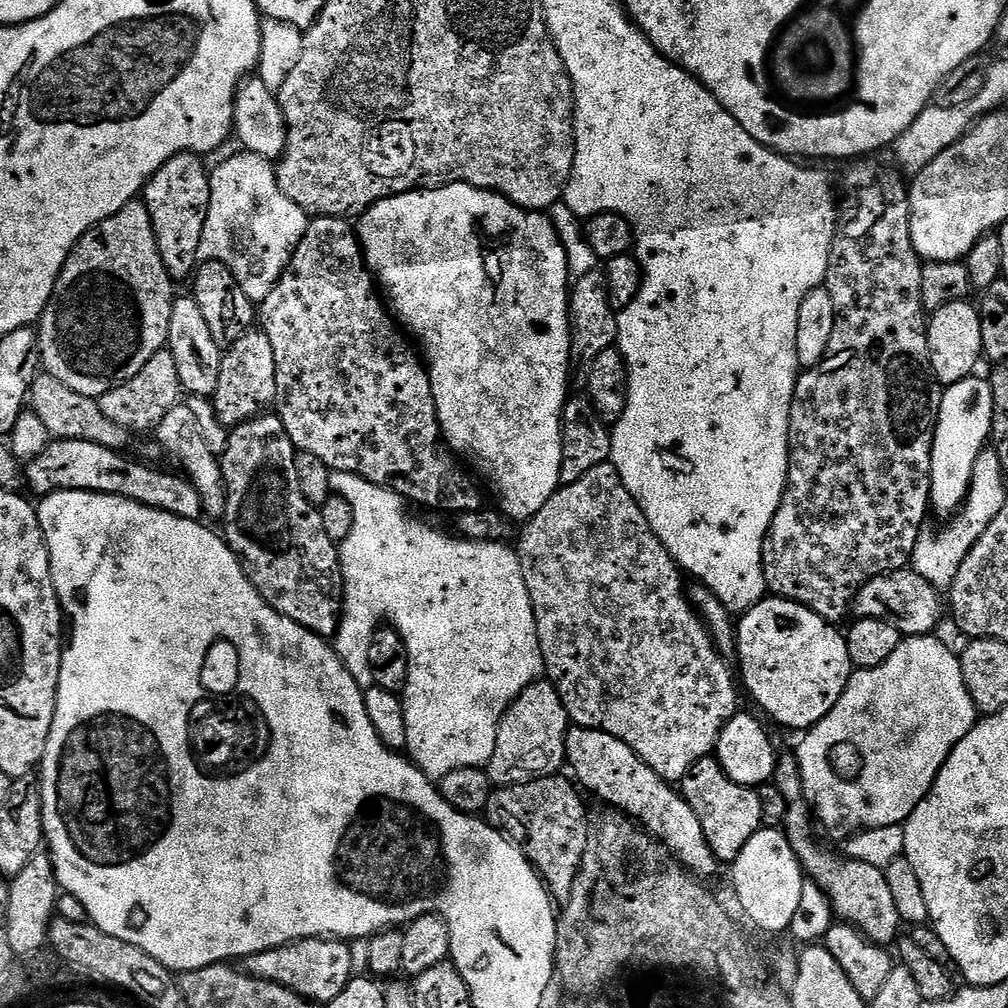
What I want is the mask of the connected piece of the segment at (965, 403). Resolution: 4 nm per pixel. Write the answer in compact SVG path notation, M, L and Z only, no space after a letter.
M973 374L962 382L954 382L943 389L940 397L940 413L936 419L936 433L932 443L930 462L930 486L932 499L930 508L945 518L960 511L968 499L968 487L974 474L974 462L978 454L985 451L992 435L992 391L987 379Z

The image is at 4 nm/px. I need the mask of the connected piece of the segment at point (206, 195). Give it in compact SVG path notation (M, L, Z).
M183 152L170 158L170 162L151 176L142 193L142 203L150 210L150 222L154 226L162 262L176 282L193 279L200 260L198 246L210 210L210 168L200 160L203 159L194 152Z

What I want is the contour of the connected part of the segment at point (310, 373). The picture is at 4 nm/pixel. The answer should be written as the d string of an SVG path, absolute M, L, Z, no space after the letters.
M338 216L315 217L309 223L306 234L302 234L302 242L298 242L298 246L292 251L290 262L284 267L284 272L278 278L278 282L272 287L270 294L266 294L266 298L259 301L258 324L266 334L266 338L270 340L271 349L274 350L275 415L280 417L288 440L293 443L297 452L314 454L314 458L321 460L333 472L353 472L355 476L361 476L378 486L389 488L390 491L404 497L405 501L412 503L413 500L414 503L421 504L424 508L437 508L440 512L452 512L451 514L479 512L482 507L479 490L472 485L471 478L462 469L456 468L457 461L453 453L442 443L440 423L436 413L436 403L432 397L427 367L415 351L412 353L408 349L407 342L400 337L401 329L394 323L393 317L389 315L386 308L386 313L384 313L384 308L380 305L379 298L376 297L374 277L364 262L364 249L360 247L357 229L353 225L351 228L348 224L351 223L347 219Z

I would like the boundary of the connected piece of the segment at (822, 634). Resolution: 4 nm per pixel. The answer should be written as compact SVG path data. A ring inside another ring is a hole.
M787 598L759 600L750 611L739 617L735 625L735 655L740 656L738 676L742 684L744 679L749 694L766 715L773 716L778 723L788 728L807 730L830 714L838 698L842 698L854 671L846 650L845 633L836 628L839 627L835 623L824 620L814 610Z

